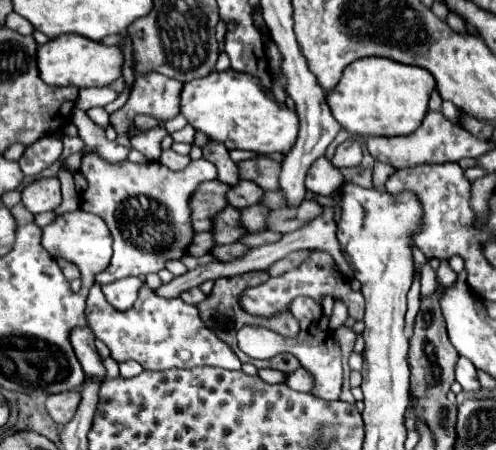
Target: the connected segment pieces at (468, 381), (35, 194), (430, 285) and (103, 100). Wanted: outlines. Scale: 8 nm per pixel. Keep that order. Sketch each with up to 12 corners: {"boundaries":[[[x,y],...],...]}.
{"boundaries":[[[460,356],[456,382],[464,390],[480,390],[476,366]],[[38,178],[22,190],[32,214],[62,202],[58,178]],[[430,264],[422,266],[420,298],[436,290],[436,272]],[[82,88],[76,108],[106,106],[118,98],[112,88]]]}

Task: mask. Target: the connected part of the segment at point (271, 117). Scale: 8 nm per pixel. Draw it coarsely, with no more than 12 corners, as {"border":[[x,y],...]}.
{"border":[[252,74],[184,84],[180,112],[228,150],[288,154],[298,114]]}

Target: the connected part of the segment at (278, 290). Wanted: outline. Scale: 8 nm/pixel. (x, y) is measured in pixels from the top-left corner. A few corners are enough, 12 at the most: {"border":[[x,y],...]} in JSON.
{"border":[[328,252],[246,288],[238,304],[252,316],[288,312],[292,300],[324,296],[360,322],[364,296],[350,288]]}

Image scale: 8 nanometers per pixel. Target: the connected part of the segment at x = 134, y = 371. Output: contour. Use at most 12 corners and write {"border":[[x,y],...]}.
{"border":[[128,360],[120,364],[120,376],[132,378],[142,372],[138,362]]}

